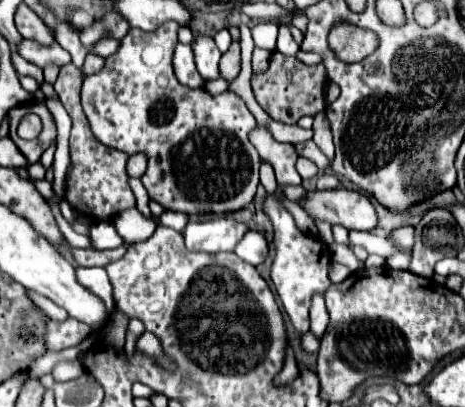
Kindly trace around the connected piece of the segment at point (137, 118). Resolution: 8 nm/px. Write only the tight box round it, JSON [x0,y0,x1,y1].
[83,21,261,215]

